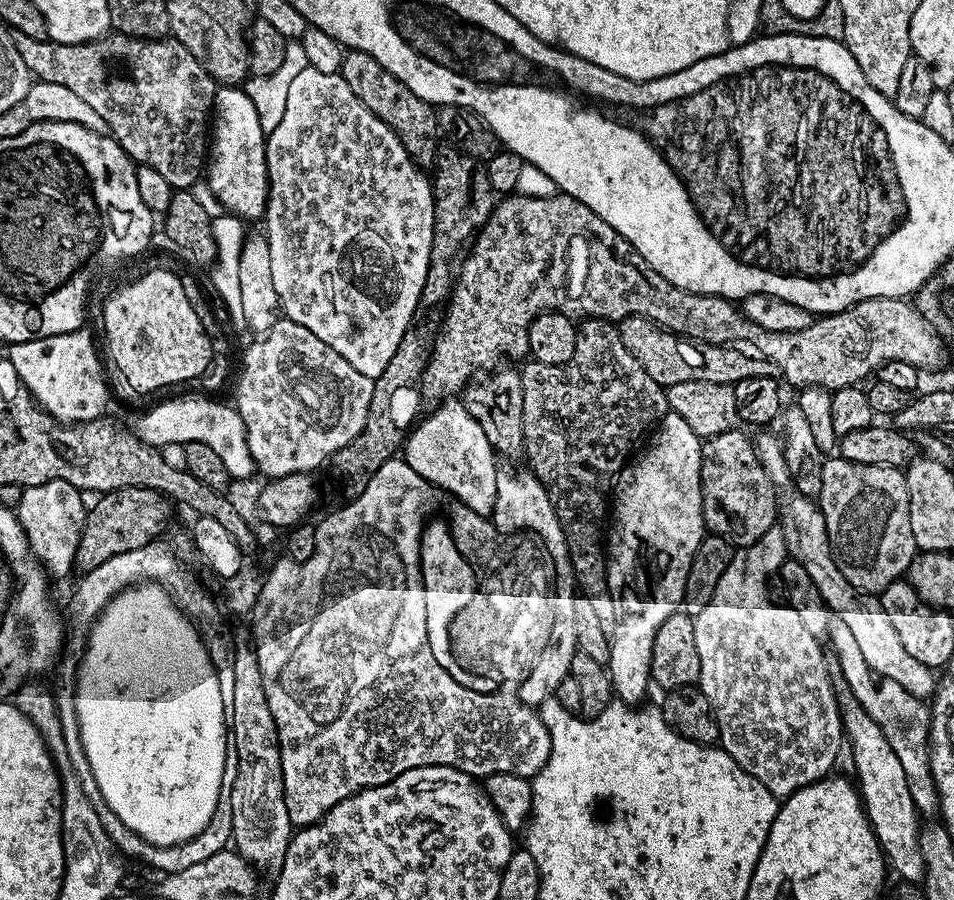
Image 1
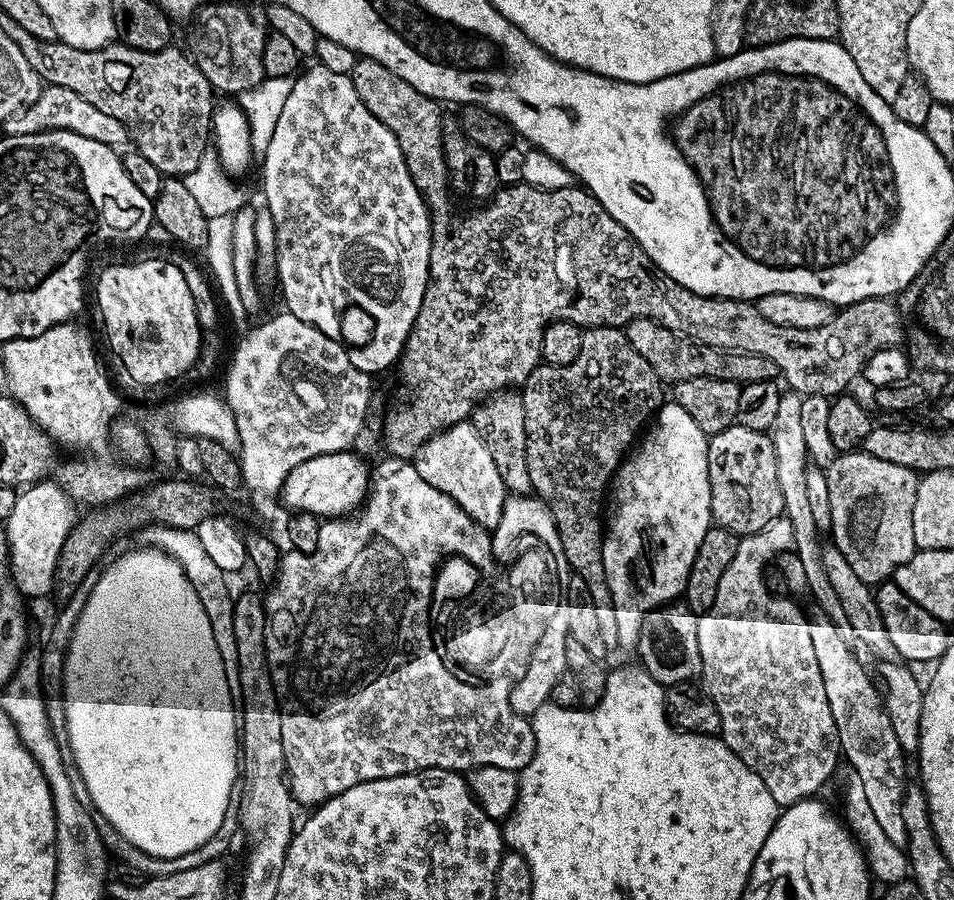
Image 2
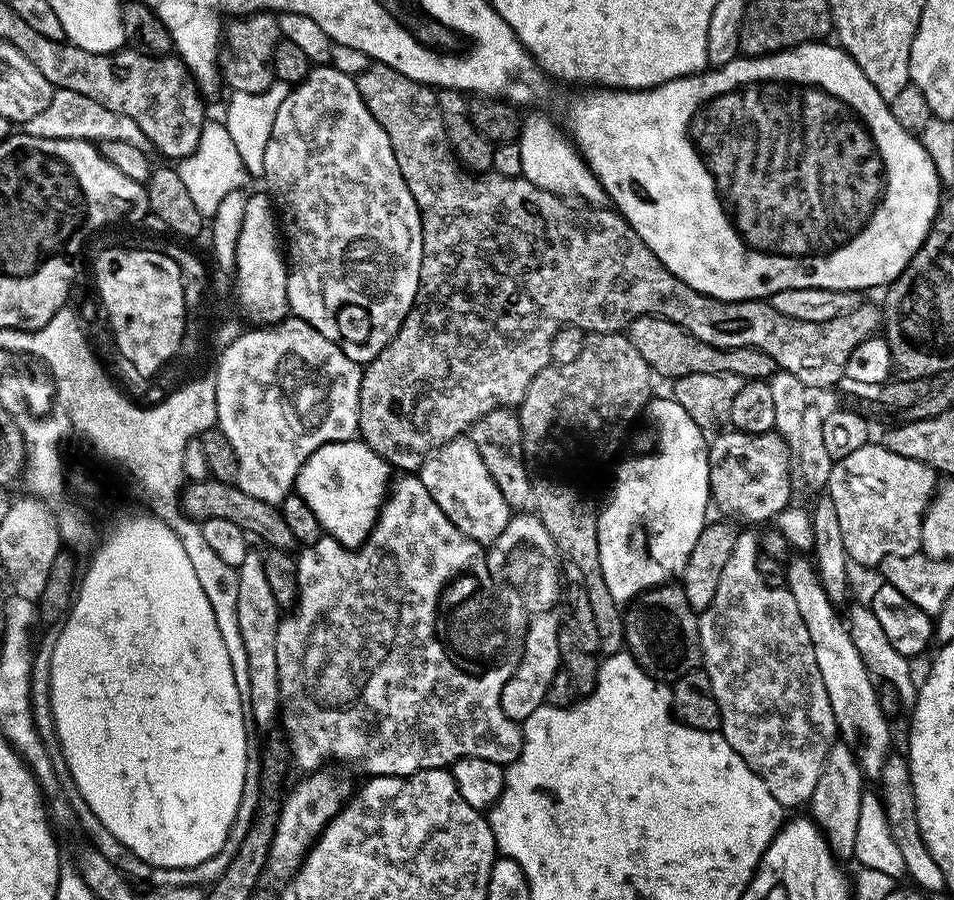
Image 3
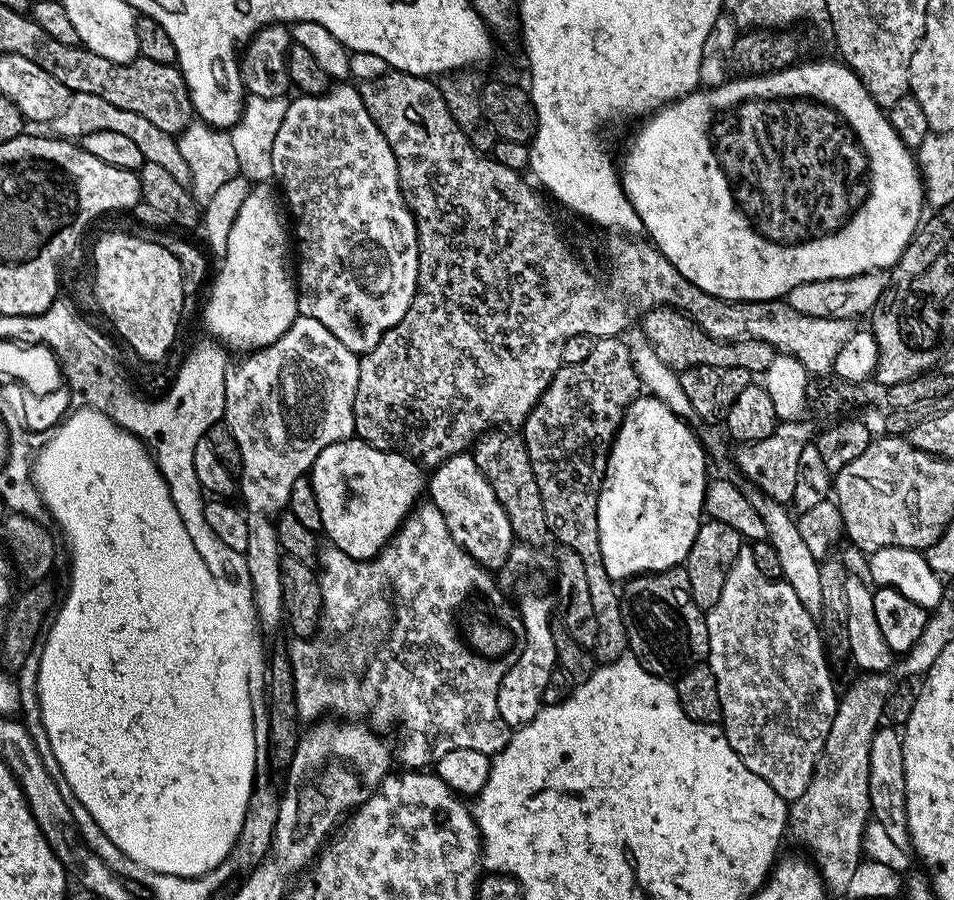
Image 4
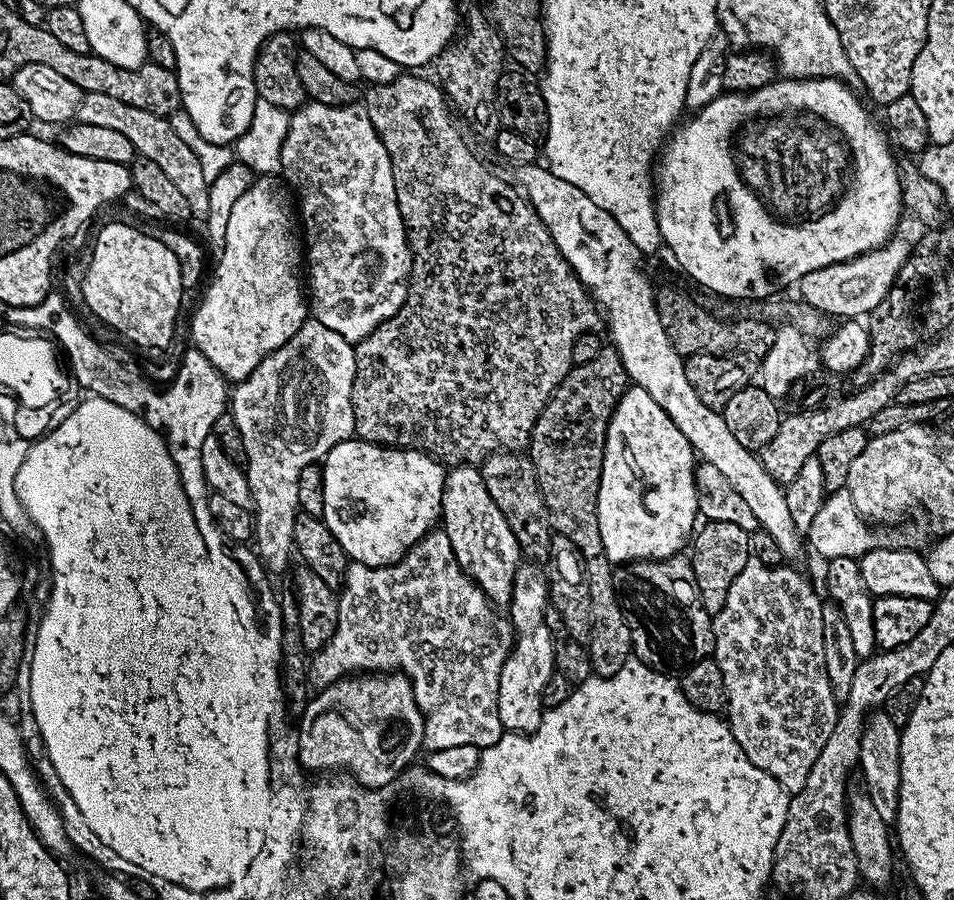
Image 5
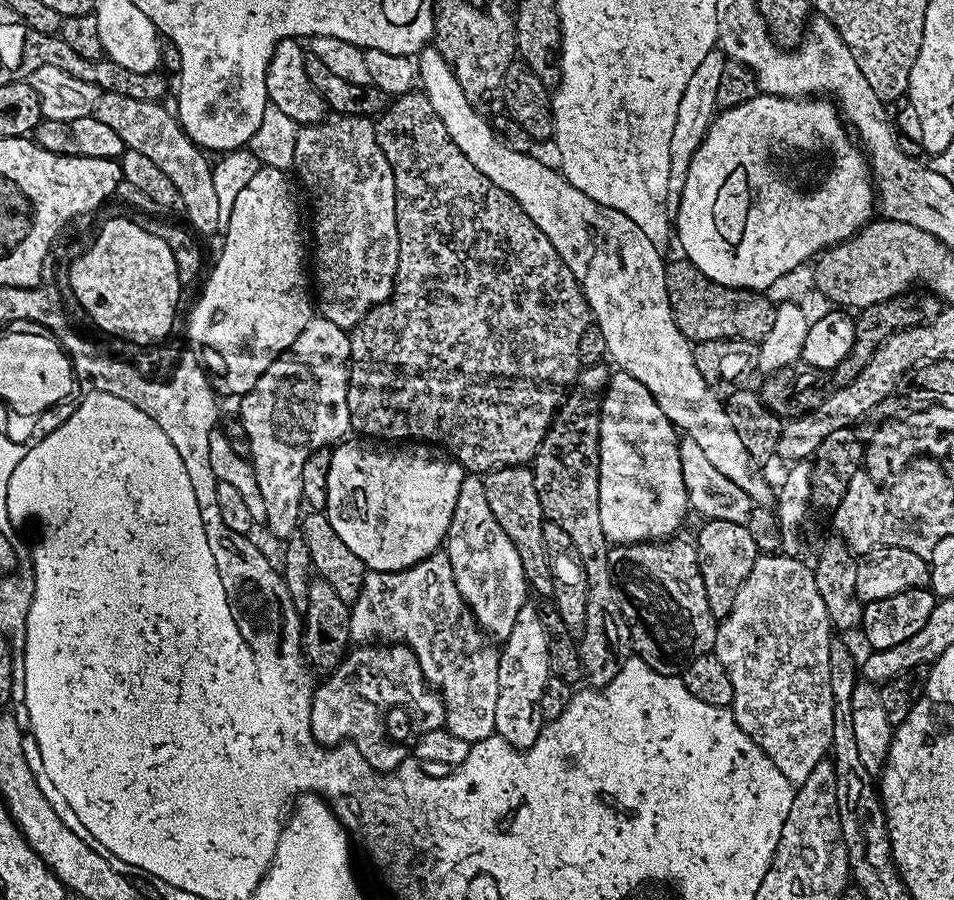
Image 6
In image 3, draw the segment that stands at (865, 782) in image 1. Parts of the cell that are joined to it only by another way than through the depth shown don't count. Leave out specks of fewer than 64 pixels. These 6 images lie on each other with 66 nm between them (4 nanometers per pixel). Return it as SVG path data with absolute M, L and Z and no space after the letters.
M789 559L787 567L787 589L798 605L798 614L802 614L802 622L806 622L806 630L810 630L810 642L814 646L814 659L818 662L818 674L822 674L822 682L826 682L826 694L830 698L830 706L834 710L836 731L839 739L856 753L865 777L879 777L884 764L888 761L892 748L892 732L888 729L889 717L885 716L877 685L869 675L858 650L855 649L849 632L849 625L838 613L837 605L820 582L813 561Z

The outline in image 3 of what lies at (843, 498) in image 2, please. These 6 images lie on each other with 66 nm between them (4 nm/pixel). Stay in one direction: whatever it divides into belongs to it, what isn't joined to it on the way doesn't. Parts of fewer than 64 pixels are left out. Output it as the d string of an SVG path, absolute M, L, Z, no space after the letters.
M870 442L862 450L835 461L826 494L834 502L849 561L872 568L883 565L887 556L917 555L922 517L937 487L935 468L914 458L902 458L902 454L894 454L880 442Z

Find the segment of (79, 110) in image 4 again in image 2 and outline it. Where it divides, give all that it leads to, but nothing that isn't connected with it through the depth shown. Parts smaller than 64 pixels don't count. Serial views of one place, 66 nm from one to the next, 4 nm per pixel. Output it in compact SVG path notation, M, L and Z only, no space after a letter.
M49 84L41 87L38 98L30 106L20 112L6 117L2 121L4 136L21 136L22 134L38 134L39 132L73 132L82 134L82 138L94 138L94 142L121 146L129 143L130 133L127 126L118 122L118 118L110 118L110 114L102 114L98 106L86 102L86 98L78 98L74 90L66 90L66 86Z

